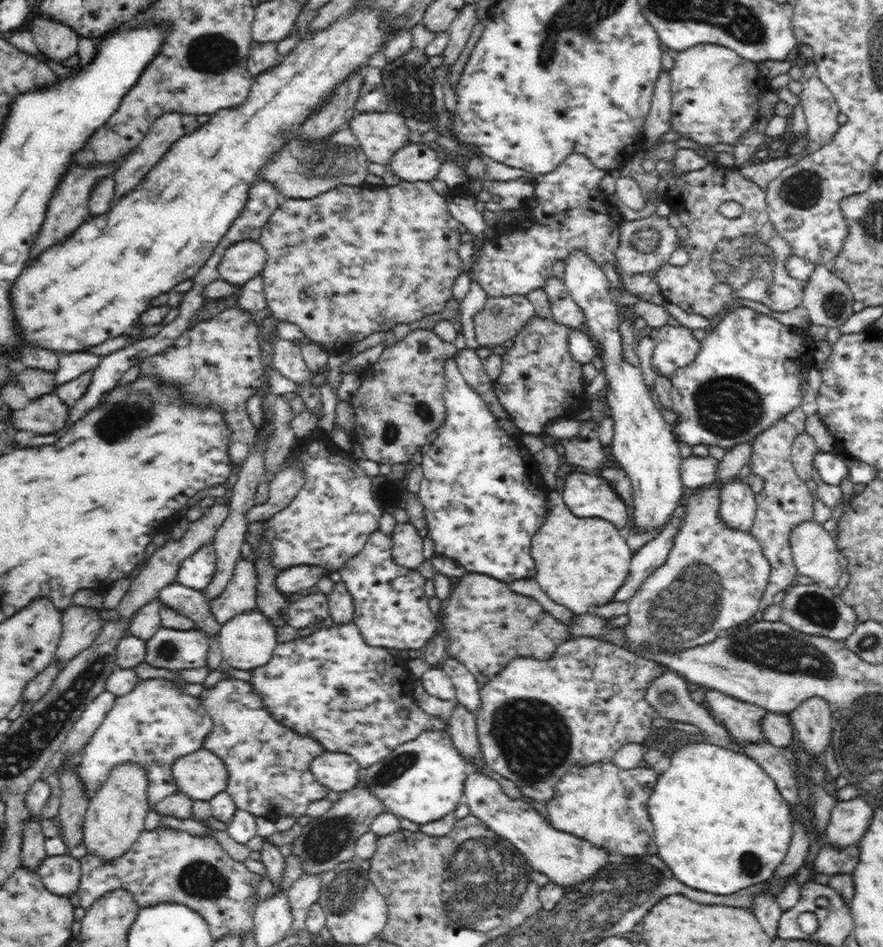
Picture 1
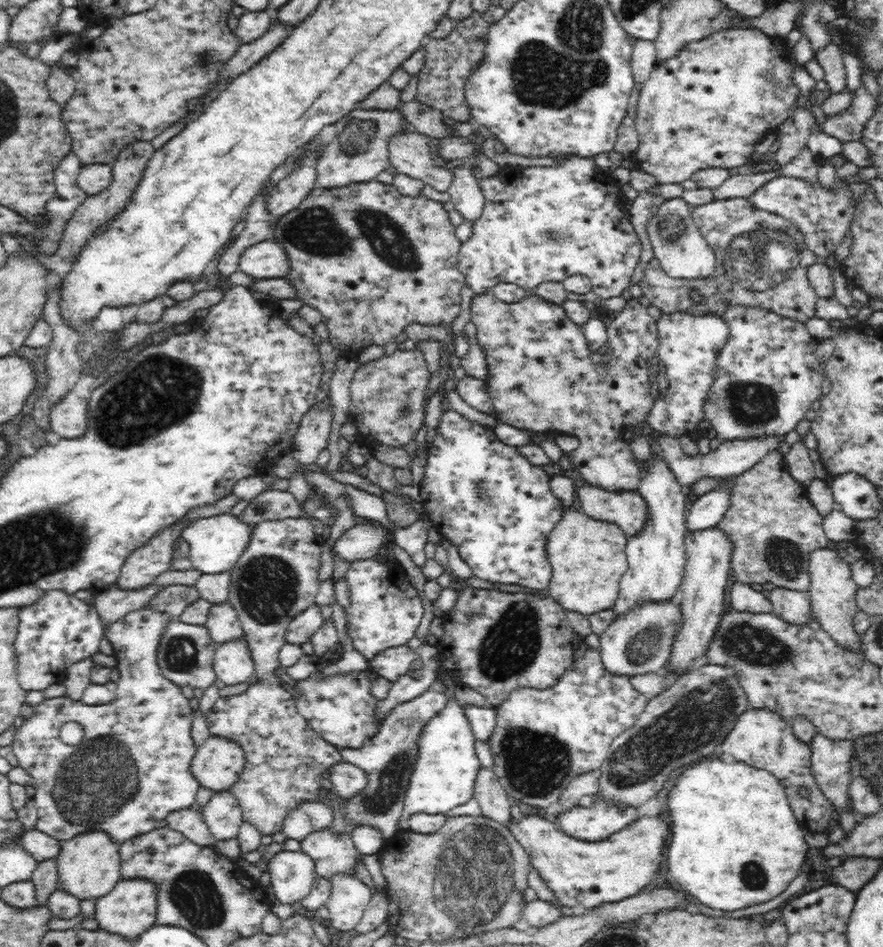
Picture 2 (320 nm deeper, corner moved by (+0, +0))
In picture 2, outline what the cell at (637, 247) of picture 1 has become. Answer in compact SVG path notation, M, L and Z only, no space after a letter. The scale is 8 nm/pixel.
M682 198L666 200L658 208L658 214L653 216L647 225L649 238L653 246L654 256L660 261L663 271L672 278L707 279L715 274L715 254L706 239L695 229L695 223L691 217L692 206Z

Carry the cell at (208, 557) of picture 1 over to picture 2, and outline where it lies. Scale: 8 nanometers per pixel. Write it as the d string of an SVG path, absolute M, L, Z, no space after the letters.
M226 513L197 520L182 531L182 540L186 540L186 556L192 567L204 574L221 574L235 568L242 556L256 524L246 524L238 515Z

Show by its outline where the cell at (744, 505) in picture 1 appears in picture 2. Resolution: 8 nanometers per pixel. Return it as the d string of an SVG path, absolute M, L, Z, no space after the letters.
M718 526L688 532L685 538L685 546L687 557L686 573L677 595L681 613L680 628L674 632L674 638L672 638L674 642L672 642L668 660L664 664L664 670L660 672L667 677L669 684L672 684L685 671L692 669L694 662L699 662L709 649L709 643L712 642L716 629L724 616L724 594L726 594L726 584L728 584L726 580L728 580L728 574L731 573L731 553L734 549L734 544L727 533L722 528L718 528Z

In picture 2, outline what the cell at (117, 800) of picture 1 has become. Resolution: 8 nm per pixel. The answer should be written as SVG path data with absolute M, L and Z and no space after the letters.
M88 831L60 842L61 851L56 858L59 874L58 889L82 900L96 900L107 895L120 880L120 855L118 847L110 835L104 831Z

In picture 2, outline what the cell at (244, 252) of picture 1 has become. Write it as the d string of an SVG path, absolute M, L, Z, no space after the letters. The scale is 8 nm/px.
M274 239L249 246L239 258L239 270L254 278L282 278L289 273L289 267L288 253Z

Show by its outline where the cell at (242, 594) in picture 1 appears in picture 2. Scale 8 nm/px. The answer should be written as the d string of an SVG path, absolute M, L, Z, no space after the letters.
M229 602L214 603L204 626L218 645L243 638L242 624Z

